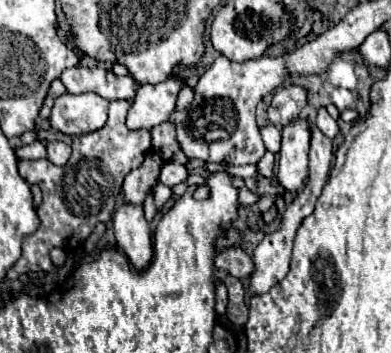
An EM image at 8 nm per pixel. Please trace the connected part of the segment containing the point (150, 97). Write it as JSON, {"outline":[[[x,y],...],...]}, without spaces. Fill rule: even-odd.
{"outline":[[[168,78],[160,84],[146,84],[140,86],[134,104],[128,110],[126,116],[126,126],[130,130],[140,130],[140,128],[154,128],[170,118],[170,114],[176,108],[176,96],[180,88],[184,88],[184,80],[180,78]]]}

